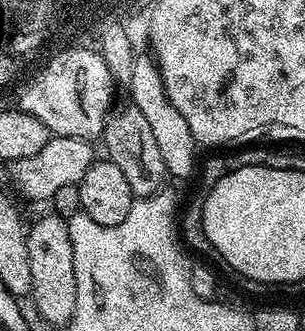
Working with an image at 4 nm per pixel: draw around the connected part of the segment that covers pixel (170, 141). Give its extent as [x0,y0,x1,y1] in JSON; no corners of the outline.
[127,54,199,179]

